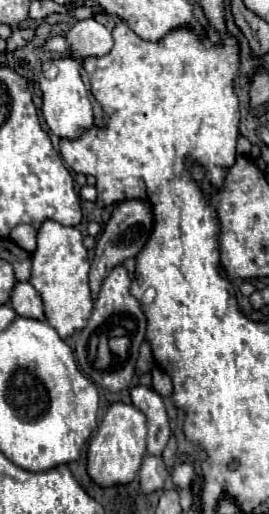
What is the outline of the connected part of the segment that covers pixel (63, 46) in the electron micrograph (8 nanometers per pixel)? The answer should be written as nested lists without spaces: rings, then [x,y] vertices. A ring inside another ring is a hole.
[[[55,36],[55,38],[49,38],[45,44],[43,44],[43,50],[49,50],[49,52],[59,52],[59,54],[67,54],[69,46],[65,42],[63,36]]]

